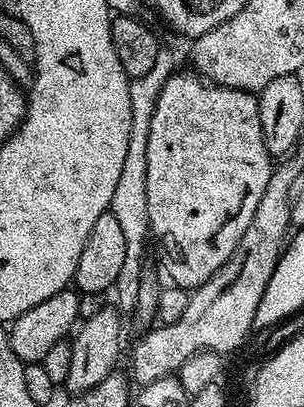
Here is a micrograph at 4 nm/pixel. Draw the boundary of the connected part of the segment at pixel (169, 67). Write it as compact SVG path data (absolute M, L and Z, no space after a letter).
M165 48L158 49L155 64L144 76L132 79L129 83L131 92L131 140L127 140L127 157L123 159L123 169L119 181L115 183L115 192L111 195L108 213L119 220L119 228L123 232L123 240L127 240L127 256L123 256L123 269L115 280L111 297L112 305L118 311L132 311L137 304L139 280L142 263L137 249L150 239L149 217L147 216L147 136L151 132L151 116L155 112L155 104L159 100L159 92L163 92L163 84L178 69L177 58Z

